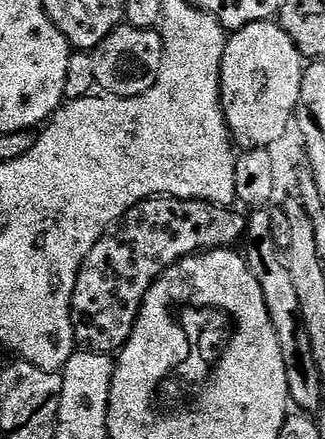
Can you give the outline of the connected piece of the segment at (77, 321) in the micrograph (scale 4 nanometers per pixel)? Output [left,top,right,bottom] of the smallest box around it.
[73,258,137,352]

